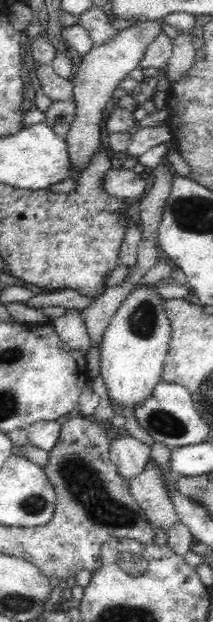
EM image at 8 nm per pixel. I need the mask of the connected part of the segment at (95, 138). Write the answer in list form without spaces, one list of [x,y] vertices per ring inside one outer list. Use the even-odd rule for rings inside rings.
[[[158,21],[138,22],[130,28],[119,31],[105,44],[93,47],[79,59],[72,80],[73,96],[76,102],[75,120],[66,138],[69,165],[76,166],[76,172],[72,175],[74,178],[87,168],[93,154],[99,148],[101,113],[105,110],[112,92],[131,70],[139,66],[147,47],[161,34],[163,34],[163,28]]]

